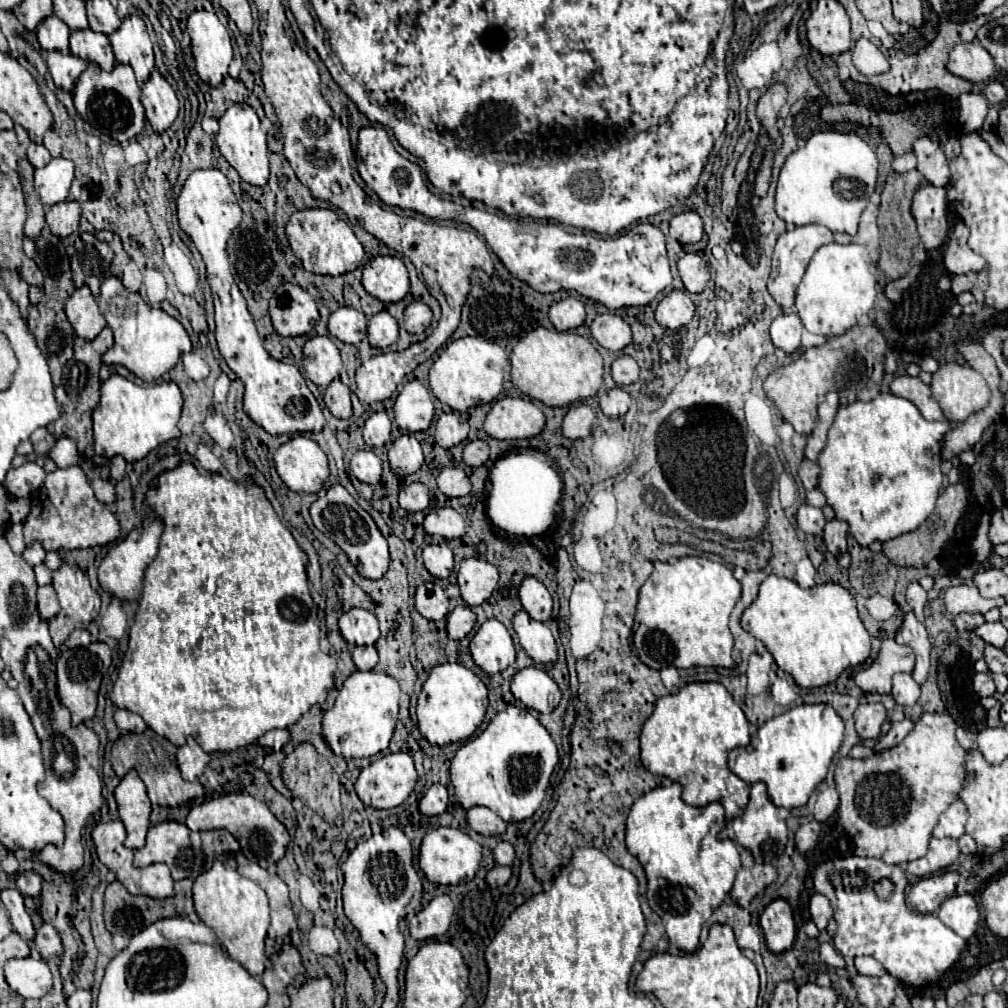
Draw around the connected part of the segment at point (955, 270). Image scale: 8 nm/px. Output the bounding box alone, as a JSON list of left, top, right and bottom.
[945,223,985,275]

